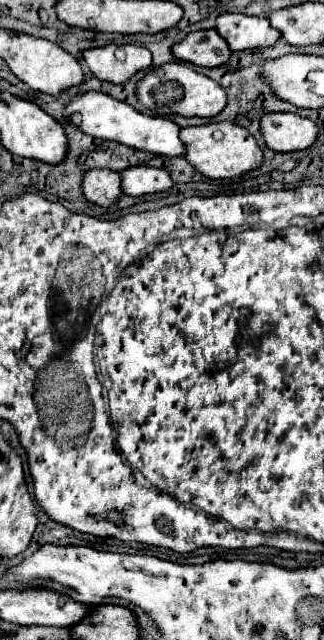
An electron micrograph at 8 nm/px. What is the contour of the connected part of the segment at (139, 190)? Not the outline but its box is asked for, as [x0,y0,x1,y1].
[123,165,175,197]

